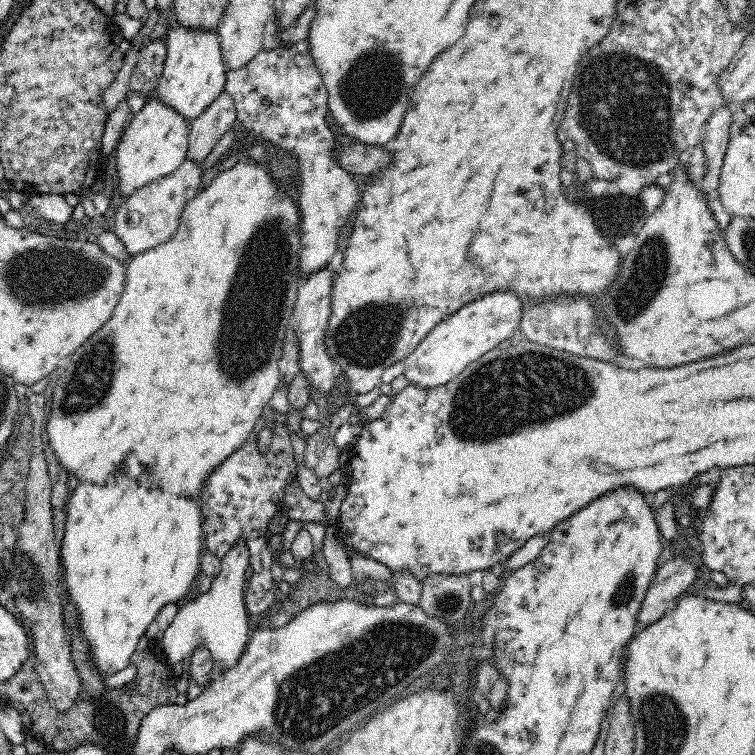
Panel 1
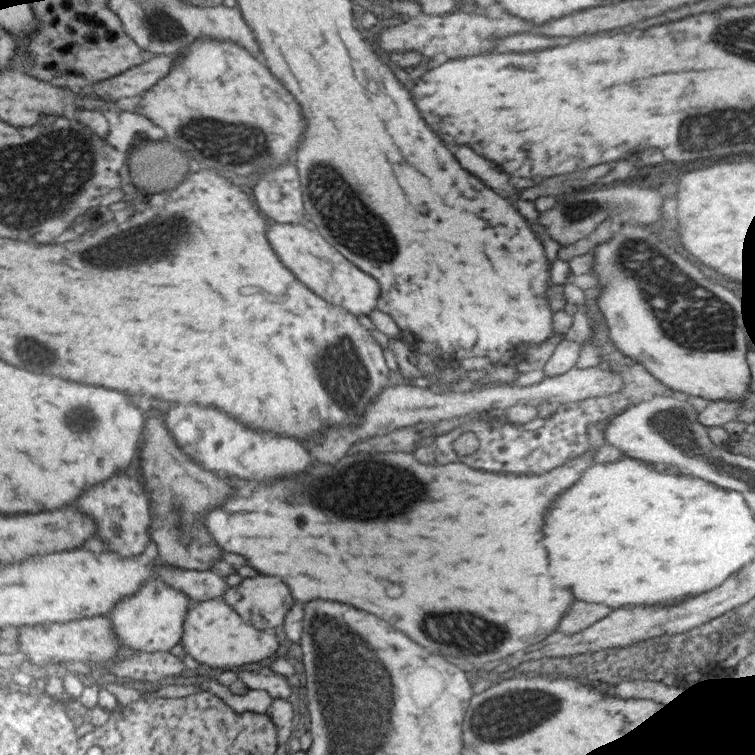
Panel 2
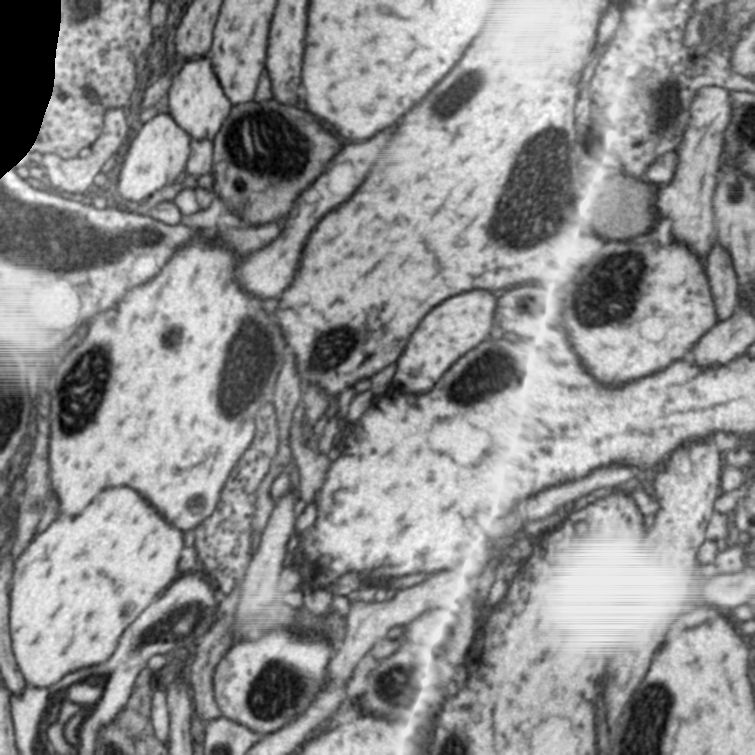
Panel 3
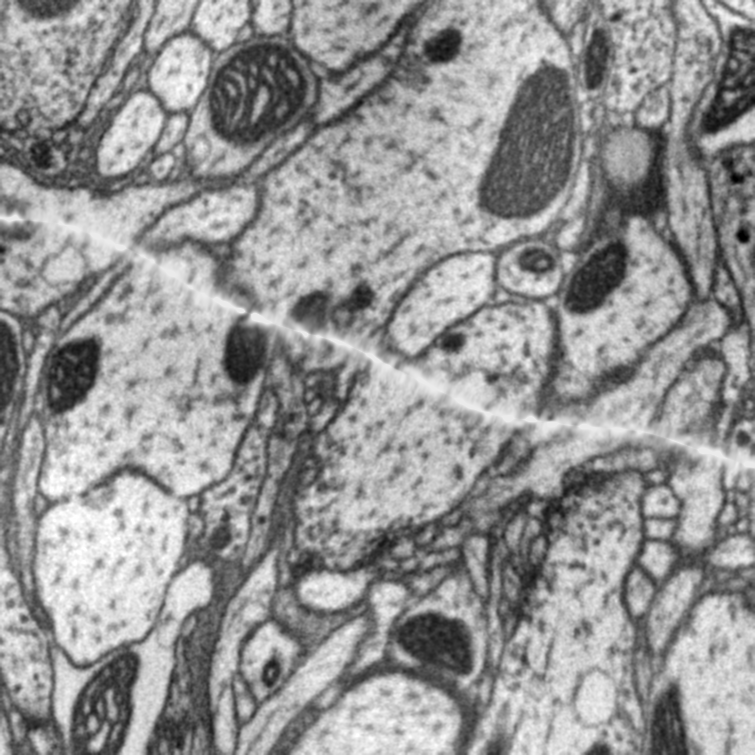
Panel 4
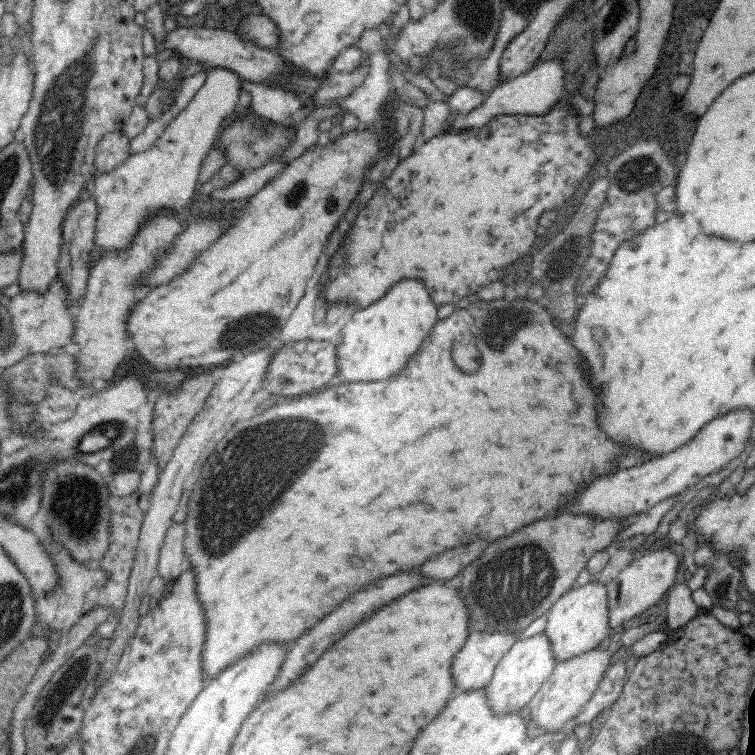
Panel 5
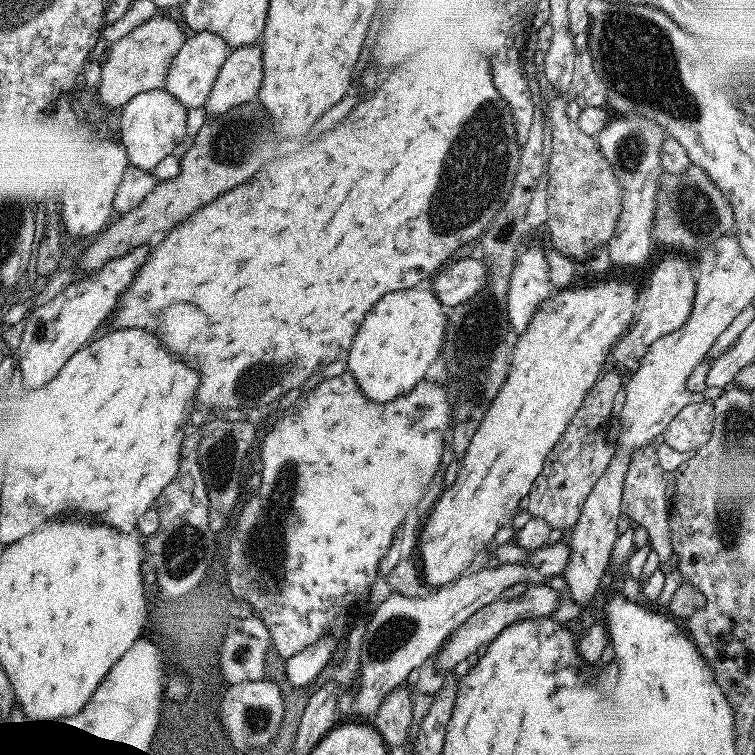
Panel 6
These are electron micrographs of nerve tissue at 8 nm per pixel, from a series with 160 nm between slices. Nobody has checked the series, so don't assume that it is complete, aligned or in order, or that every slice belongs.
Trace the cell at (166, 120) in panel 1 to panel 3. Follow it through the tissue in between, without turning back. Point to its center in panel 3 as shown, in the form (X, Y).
(160, 152)

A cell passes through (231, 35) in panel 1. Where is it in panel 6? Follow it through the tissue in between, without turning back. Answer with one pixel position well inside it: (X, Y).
(195, 68)

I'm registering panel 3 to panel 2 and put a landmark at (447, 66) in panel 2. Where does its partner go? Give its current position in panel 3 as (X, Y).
(653, 533)

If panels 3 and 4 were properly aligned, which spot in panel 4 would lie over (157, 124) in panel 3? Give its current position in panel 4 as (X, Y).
(143, 87)

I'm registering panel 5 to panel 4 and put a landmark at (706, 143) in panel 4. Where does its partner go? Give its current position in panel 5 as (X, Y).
(64, 434)

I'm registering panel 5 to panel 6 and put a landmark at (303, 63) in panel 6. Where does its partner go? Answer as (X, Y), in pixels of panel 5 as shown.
(433, 638)

